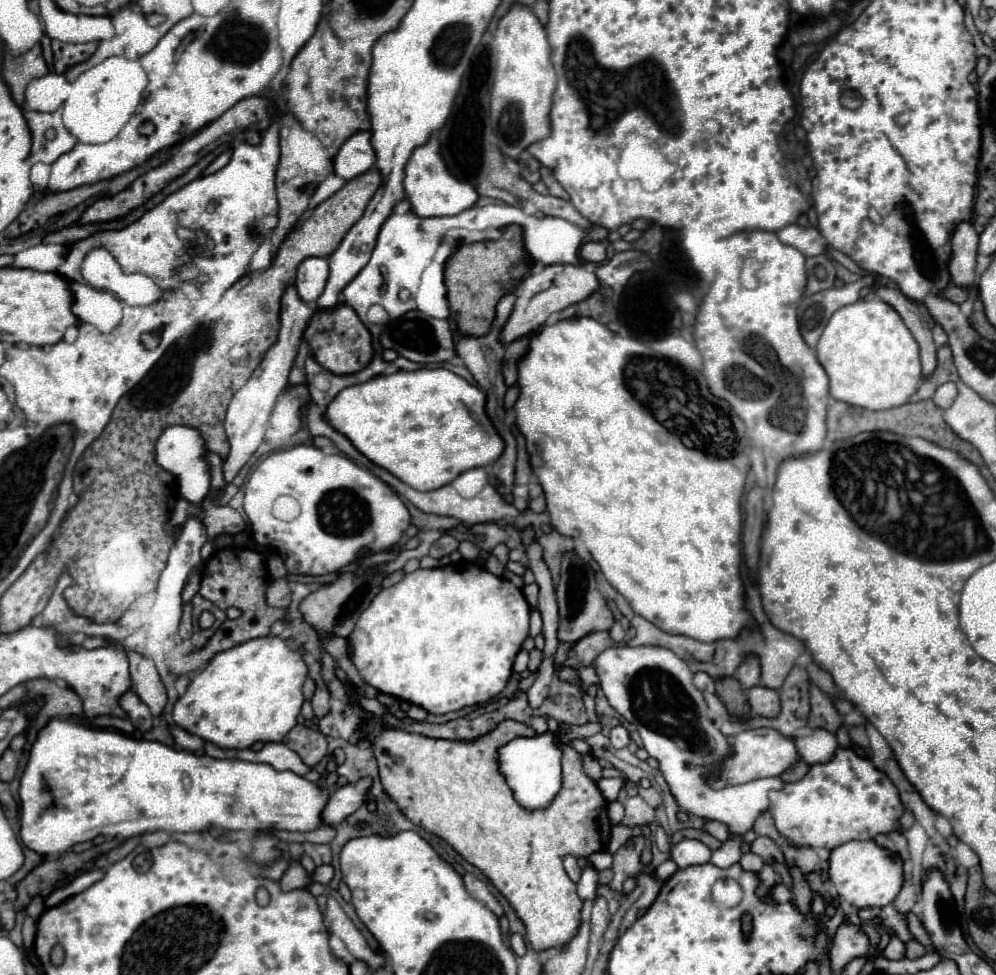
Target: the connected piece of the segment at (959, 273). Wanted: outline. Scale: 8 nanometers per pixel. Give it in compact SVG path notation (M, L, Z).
M961 221L951 239L953 255L949 263L949 273L951 281L959 287L971 289L975 285L975 257L977 257L977 243L979 243L979 233L969 221Z

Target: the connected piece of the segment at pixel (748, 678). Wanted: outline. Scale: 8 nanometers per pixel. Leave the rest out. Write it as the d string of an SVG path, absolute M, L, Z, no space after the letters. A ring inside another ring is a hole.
M747 655L745 661L739 665L739 669L735 671L735 677L739 679L739 683L743 685L745 691L755 687L755 685L759 685L759 679L761 679L759 657L757 655Z

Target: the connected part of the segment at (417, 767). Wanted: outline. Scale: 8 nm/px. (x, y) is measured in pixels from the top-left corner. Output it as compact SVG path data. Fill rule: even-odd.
M363 687L351 691L351 705L373 715L373 719L361 719L359 729L365 733L365 739L373 745L373 753L379 765L379 779L383 783L385 793L399 805L403 815L419 825L421 829L439 835L451 847L455 847L463 859L479 867L493 885L507 897L511 907L515 907L517 915L523 919L527 927L527 939L535 951L543 951L549 947L565 945L577 933L581 923L581 899L577 897L575 883L567 877L563 869L563 857L567 853L575 857L587 857L593 851L601 851L607 847L609 839L609 817L607 817L607 801L603 799L597 783L583 771L581 755L573 747L565 747L563 751L563 787L559 795L553 799L551 807L543 811L523 811L519 803L515 803L511 789L503 783L503 775L497 771L495 751L503 743L511 741L519 735L535 735L535 731L523 723L505 719L489 733L473 739L473 741L451 741L451 739L431 739L419 733L407 733L399 729L391 729L383 723L381 715L387 713L387 707L378 699L367 697ZM605 823L605 839L601 837L601 825Z

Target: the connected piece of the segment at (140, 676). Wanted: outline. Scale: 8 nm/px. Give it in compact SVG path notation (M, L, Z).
M127 651L127 657L131 663L131 679L135 683L133 691L143 699L143 703L147 703L151 713L159 717L159 713L165 707L167 695L165 695L165 687L157 675L153 661L149 661L137 651Z

